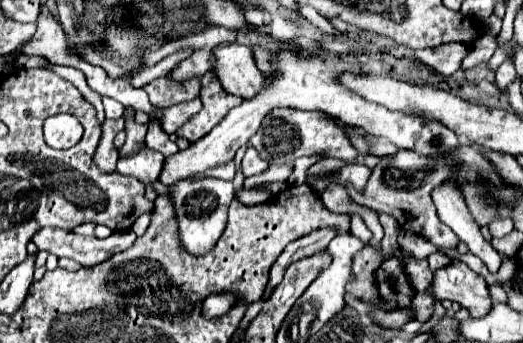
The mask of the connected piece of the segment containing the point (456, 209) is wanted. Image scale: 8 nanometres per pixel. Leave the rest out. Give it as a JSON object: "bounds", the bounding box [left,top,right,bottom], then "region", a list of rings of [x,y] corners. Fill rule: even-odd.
{"bounds":[432,183,500,273],"region":[[[444,183],[438,189],[432,191],[434,205],[438,209],[438,217],[442,223],[446,223],[458,237],[464,241],[476,257],[480,257],[491,273],[500,269],[500,255],[492,249],[492,245],[482,237],[480,227],[474,223],[472,215],[468,213],[468,207],[464,205],[464,197],[460,197],[460,191],[454,183]]]}

